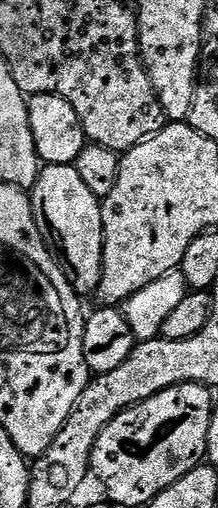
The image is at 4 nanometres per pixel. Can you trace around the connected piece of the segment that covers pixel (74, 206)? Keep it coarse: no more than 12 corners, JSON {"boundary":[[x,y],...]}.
{"boundary":[[76,164],[45,165],[35,223],[78,295],[96,294],[101,201]]}

